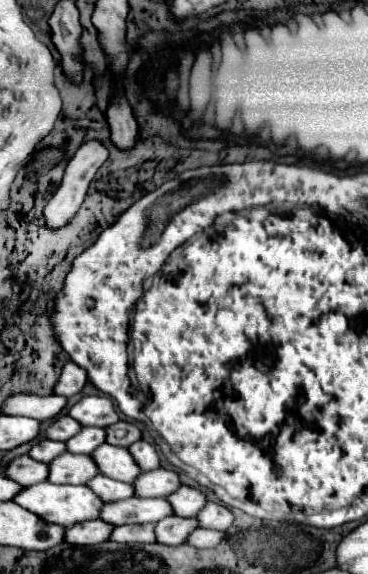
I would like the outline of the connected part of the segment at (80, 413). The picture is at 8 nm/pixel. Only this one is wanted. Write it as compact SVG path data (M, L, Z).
M82 397L76 405L68 409L68 415L76 419L80 425L106 427L118 421L118 413L108 397Z

